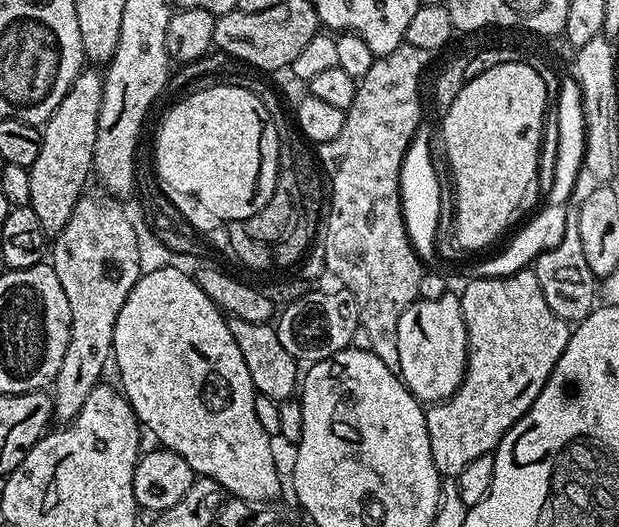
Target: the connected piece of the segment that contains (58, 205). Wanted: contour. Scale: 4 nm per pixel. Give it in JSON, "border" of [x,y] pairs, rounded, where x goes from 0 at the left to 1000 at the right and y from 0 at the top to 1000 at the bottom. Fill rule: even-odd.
{"border":[[[136,131],[113,161],[100,199],[69,235],[65,258],[68,283],[55,313],[45,319],[48,381],[61,419],[68,419],[73,448],[89,450],[107,435],[107,419],[120,406],[120,389],[139,368],[136,355],[150,338],[152,260],[158,260],[158,214],[165,199],[168,144],[160,133]]]}

